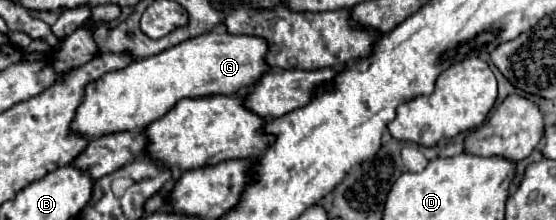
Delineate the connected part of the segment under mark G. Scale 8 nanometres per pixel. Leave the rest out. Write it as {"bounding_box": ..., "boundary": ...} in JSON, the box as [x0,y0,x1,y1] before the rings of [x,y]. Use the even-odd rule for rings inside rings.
{"bounding_box":[70,33,270,139],"boundary":[[[202,33],[198,37],[186,39],[170,49],[164,49],[158,55],[144,57],[132,61],[128,67],[110,71],[96,81],[90,81],[84,87],[84,99],[76,109],[76,115],[70,123],[70,131],[78,133],[86,139],[120,133],[120,131],[140,131],[144,123],[152,123],[152,119],[160,119],[168,107],[174,107],[180,99],[202,99],[212,95],[236,95],[244,91],[244,87],[252,87],[262,73],[270,67],[260,63],[264,59],[264,39],[248,37],[248,35],[228,35],[228,33]]]}

